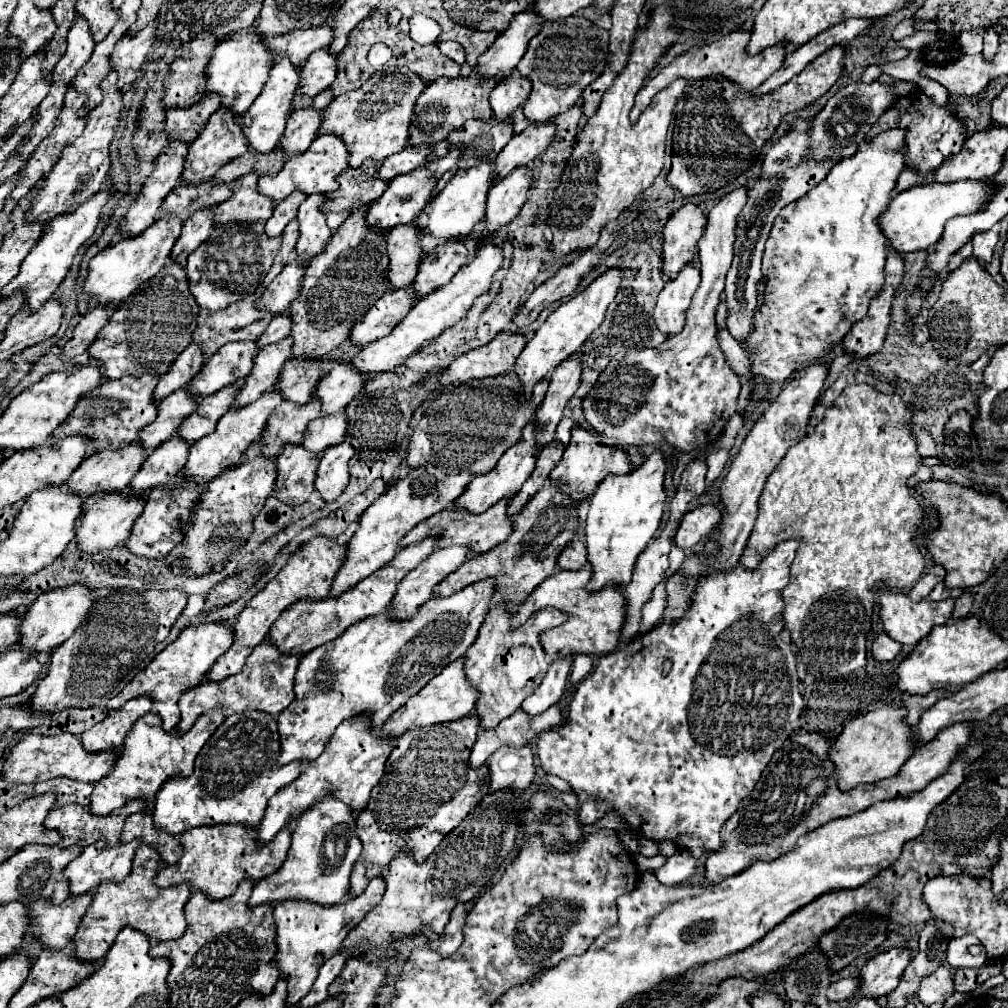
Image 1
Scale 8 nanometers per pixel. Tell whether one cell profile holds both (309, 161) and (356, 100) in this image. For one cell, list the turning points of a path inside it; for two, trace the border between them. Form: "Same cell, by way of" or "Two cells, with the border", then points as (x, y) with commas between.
Two cells, with the border (317, 136), (333, 134), (334, 136), (341, 138), (342, 142), (346, 143), (346, 148), (349, 149), (349, 162), (347, 167)

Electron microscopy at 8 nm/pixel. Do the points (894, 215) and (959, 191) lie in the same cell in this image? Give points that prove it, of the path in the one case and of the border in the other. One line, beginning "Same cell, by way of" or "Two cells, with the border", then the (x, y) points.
Same cell, by way of (928, 214)

